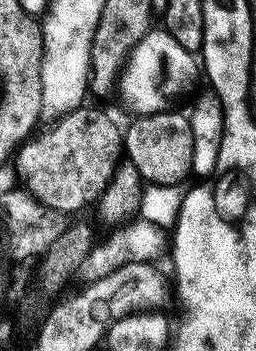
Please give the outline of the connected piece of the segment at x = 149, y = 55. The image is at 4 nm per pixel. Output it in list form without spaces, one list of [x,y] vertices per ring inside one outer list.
[[[166,30],[148,31],[146,37],[126,56],[125,66],[117,79],[117,89],[119,85],[124,105],[129,110],[136,111],[134,114],[139,117],[168,110],[178,95],[185,94],[194,85],[195,63],[197,67],[196,56],[181,49],[181,45],[177,45],[177,41],[173,41],[173,37]]]

